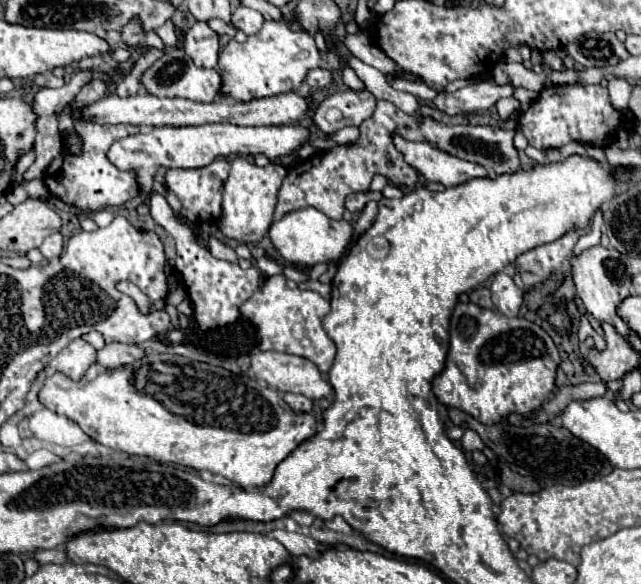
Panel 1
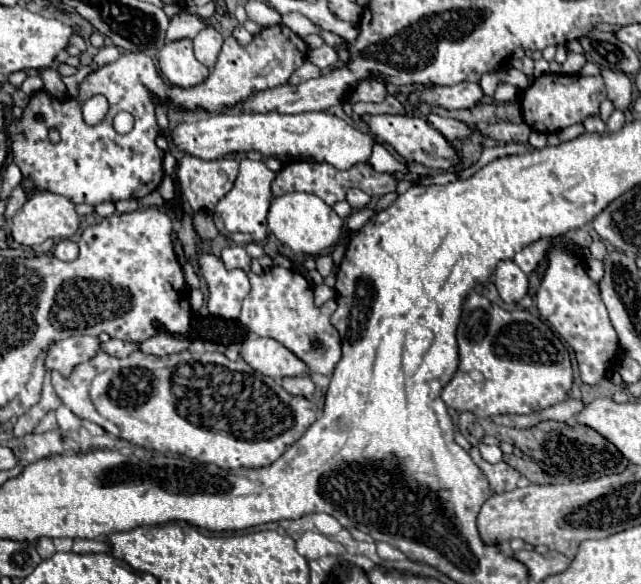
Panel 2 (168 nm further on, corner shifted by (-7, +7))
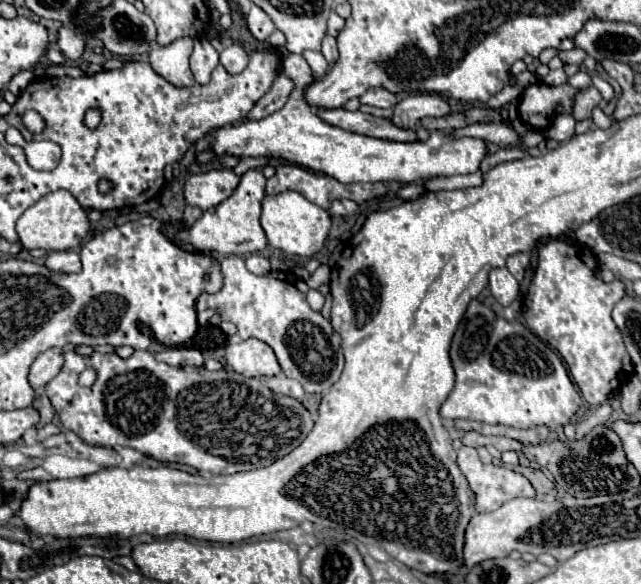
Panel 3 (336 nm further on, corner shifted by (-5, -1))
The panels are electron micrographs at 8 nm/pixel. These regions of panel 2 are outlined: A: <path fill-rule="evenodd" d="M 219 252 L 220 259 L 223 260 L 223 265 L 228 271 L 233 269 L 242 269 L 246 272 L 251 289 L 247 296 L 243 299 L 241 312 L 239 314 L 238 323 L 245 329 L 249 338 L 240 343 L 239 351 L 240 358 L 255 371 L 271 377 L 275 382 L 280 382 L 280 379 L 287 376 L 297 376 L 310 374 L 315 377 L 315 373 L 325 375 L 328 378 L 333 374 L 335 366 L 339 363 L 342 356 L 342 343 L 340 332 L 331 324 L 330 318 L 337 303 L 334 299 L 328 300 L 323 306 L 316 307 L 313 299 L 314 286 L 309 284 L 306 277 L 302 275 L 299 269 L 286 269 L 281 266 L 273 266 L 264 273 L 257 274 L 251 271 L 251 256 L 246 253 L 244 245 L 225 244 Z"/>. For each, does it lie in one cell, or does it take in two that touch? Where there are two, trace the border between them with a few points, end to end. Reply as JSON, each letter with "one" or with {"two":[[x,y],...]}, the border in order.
{"A":{"two":[[249,337],[275,338],[304,364],[307,372]]}}

